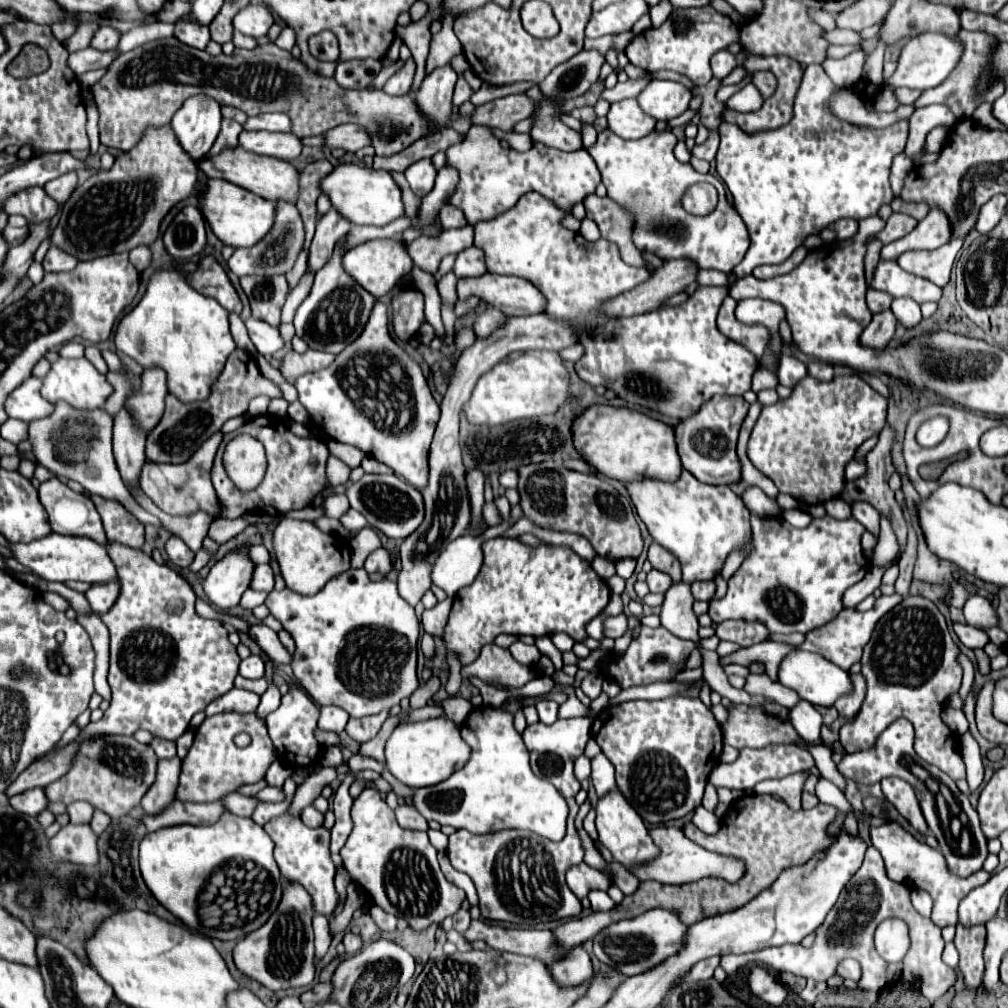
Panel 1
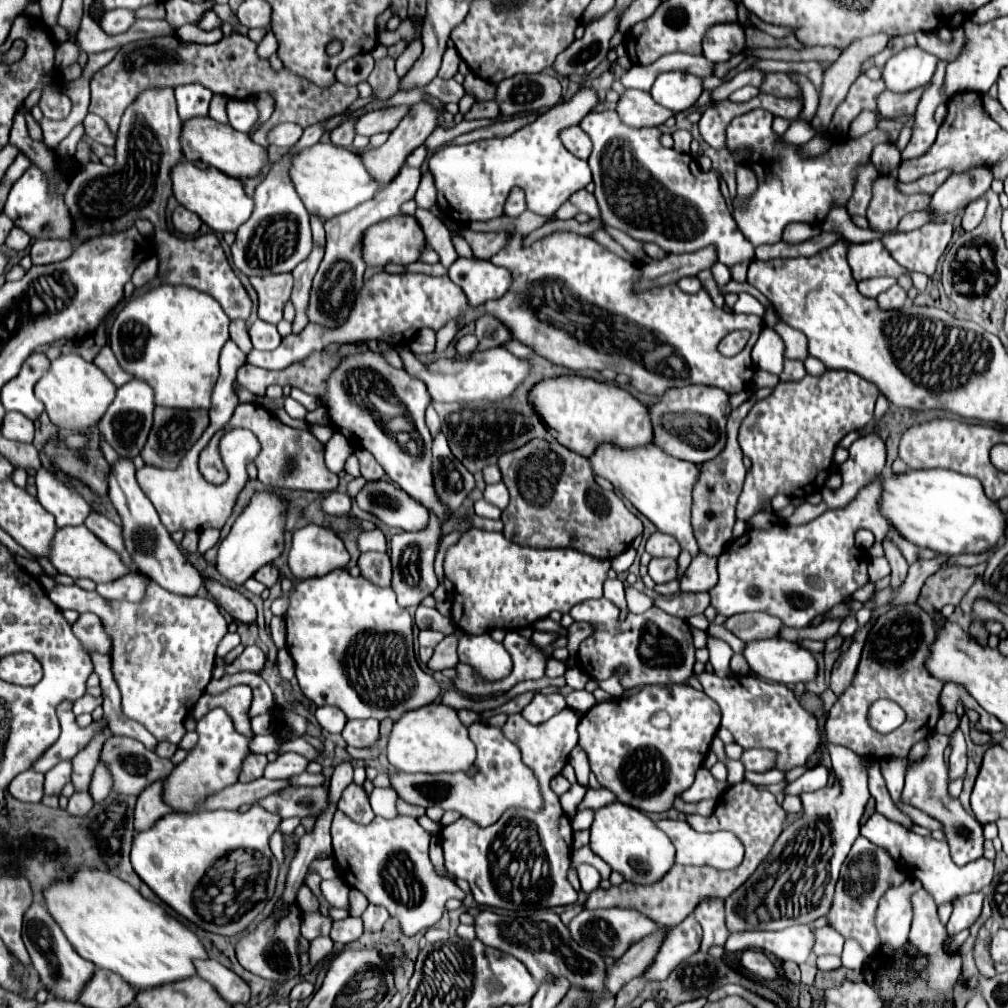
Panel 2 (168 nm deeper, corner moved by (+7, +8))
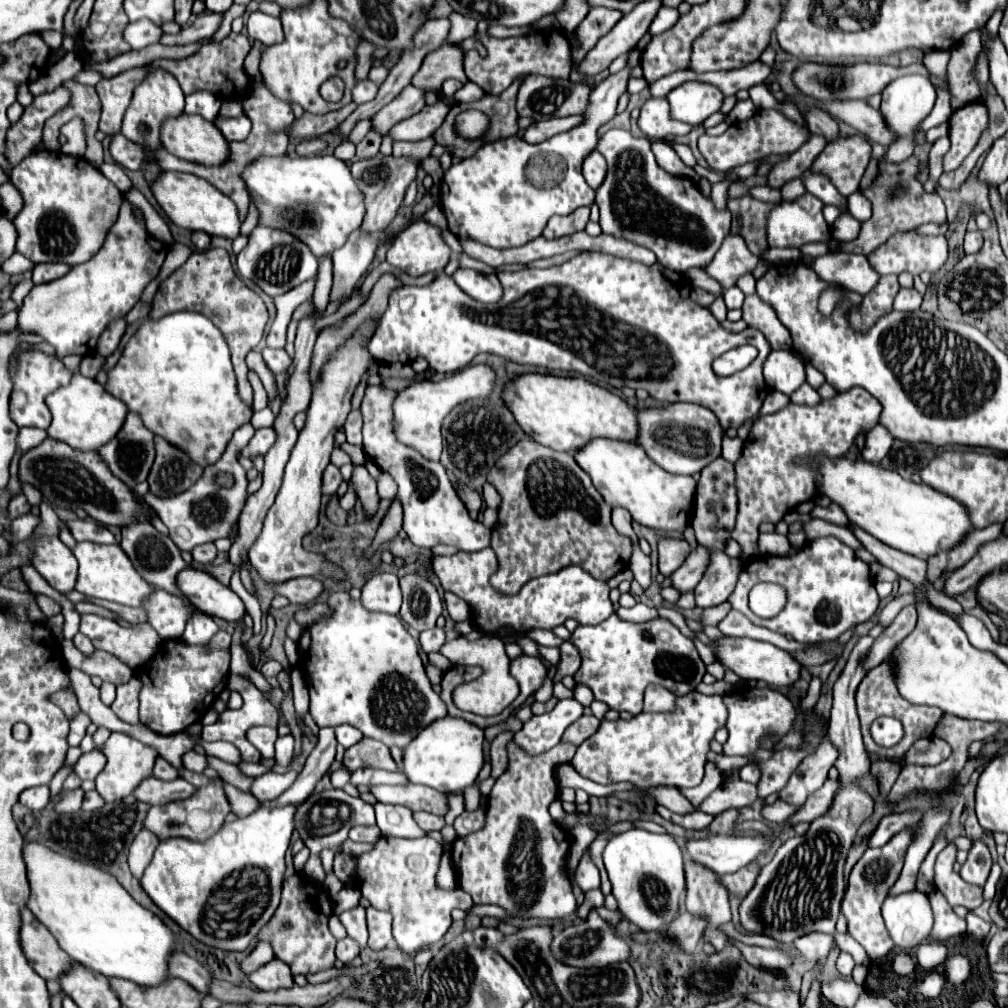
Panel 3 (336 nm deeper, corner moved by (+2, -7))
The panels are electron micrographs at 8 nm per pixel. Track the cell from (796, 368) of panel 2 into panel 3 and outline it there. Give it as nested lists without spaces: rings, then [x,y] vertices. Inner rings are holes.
[[[802,384],[794,394],[790,394],[790,398],[794,404],[800,404],[800,406],[816,406],[822,400],[820,394],[810,384]]]

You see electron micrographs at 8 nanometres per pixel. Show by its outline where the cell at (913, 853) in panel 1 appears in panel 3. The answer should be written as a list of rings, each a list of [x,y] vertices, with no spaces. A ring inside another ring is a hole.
[[[948,844],[936,858],[936,888],[948,898],[950,906],[966,906],[968,910],[976,910],[982,904],[982,888],[972,886],[954,872],[958,848]]]

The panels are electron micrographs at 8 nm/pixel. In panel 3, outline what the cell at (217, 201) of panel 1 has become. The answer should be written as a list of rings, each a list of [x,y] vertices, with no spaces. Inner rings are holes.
[[[162,172],[156,180],[152,180],[150,190],[166,216],[180,228],[188,230],[202,230],[210,236],[224,236],[224,238],[236,238],[240,234],[240,222],[238,222],[238,210],[236,204],[220,194],[212,184],[208,184],[204,178],[184,174],[184,172]]]

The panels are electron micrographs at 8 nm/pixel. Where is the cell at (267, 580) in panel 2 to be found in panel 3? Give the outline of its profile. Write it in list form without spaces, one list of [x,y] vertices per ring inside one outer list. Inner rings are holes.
[[[294,578],[282,584],[276,584],[276,592],[280,596],[286,596],[292,604],[308,604],[312,600],[316,600],[322,594],[324,586],[320,580],[316,578]]]

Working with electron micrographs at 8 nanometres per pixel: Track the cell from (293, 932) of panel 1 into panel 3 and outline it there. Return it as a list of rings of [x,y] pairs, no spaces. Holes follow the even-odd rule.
[[[270,960],[256,972],[248,976],[248,980],[258,988],[258,990],[280,990],[280,988],[292,988],[294,980],[290,974],[290,968],[282,960]]]

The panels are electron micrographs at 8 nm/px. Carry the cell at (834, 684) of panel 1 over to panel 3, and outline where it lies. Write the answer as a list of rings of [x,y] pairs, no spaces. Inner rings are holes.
[[[722,636],[720,640],[714,640],[712,650],[714,650],[714,656],[718,662],[722,662],[726,668],[736,672],[744,680],[752,678],[752,680],[762,680],[762,682],[772,684],[772,686],[790,686],[800,676],[800,664],[788,652],[784,652],[768,642]]]

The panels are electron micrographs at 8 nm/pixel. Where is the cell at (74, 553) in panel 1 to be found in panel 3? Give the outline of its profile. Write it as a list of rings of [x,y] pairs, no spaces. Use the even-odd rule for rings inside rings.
[[[80,542],[76,544],[76,548],[72,550],[80,570],[78,570],[78,582],[76,582],[76,590],[92,596],[92,598],[102,598],[102,600],[110,600],[110,602],[118,602],[124,606],[142,606],[144,600],[156,590],[156,586],[148,584],[132,566],[132,562],[128,560],[128,556],[122,552],[122,548],[118,544],[94,544],[94,542]]]

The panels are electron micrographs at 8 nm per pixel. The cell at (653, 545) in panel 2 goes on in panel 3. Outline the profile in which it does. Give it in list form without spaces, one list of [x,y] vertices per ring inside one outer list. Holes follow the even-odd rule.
[[[660,538],[658,540],[660,574],[670,576],[674,570],[682,566],[688,554],[690,554],[690,546],[684,538]]]

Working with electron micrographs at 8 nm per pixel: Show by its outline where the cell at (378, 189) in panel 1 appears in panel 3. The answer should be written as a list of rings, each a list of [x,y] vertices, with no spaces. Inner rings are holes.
[[[260,156],[244,168],[244,182],[250,192],[250,200],[258,210],[258,224],[292,232],[292,236],[302,240],[316,258],[328,256],[336,248],[344,246],[348,236],[360,228],[364,218],[364,196],[352,180],[348,164],[336,156]]]

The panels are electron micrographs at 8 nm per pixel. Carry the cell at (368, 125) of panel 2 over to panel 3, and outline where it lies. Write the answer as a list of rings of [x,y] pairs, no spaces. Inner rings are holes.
[[[440,98],[436,104],[426,106],[422,112],[396,124],[390,130],[390,136],[394,140],[412,140],[412,142],[424,140],[424,138],[432,136],[434,130],[438,130],[442,126],[448,112],[450,112],[450,104],[446,104],[444,98]]]

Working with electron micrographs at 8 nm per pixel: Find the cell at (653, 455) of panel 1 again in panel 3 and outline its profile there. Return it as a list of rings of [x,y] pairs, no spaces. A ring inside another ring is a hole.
[[[528,372],[508,382],[502,390],[502,398],[508,408],[512,408],[520,428],[524,428],[532,440],[558,452],[574,452],[600,436],[628,442],[634,442],[638,436],[636,410],[620,396],[584,378],[558,378]]]

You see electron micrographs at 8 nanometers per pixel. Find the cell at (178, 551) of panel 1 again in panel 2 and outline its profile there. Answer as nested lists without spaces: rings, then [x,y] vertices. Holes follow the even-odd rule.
[[[187,531],[183,541],[181,541],[181,549],[185,553],[195,553],[197,551],[197,539],[199,539],[199,533],[197,531]]]

